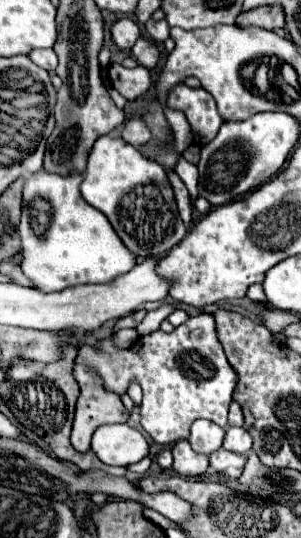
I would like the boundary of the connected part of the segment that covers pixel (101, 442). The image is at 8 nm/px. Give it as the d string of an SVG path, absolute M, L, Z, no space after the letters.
M104 424L92 436L92 450L108 466L128 466L146 458L150 444L128 424Z

